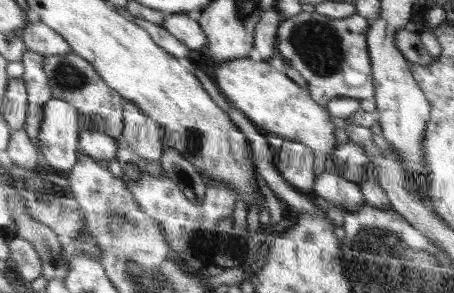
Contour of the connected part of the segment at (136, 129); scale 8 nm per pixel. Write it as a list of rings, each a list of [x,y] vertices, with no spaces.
[[[124,99],[124,127],[119,140],[147,160],[160,160],[164,151],[164,130],[136,104]]]

